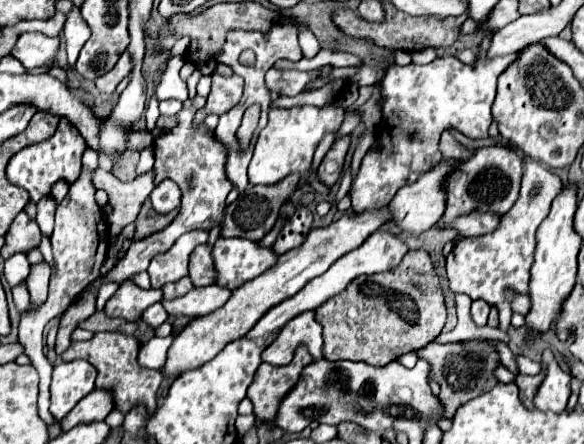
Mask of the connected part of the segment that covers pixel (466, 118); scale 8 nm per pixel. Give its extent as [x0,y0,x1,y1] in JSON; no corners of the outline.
[351,37,515,213]

